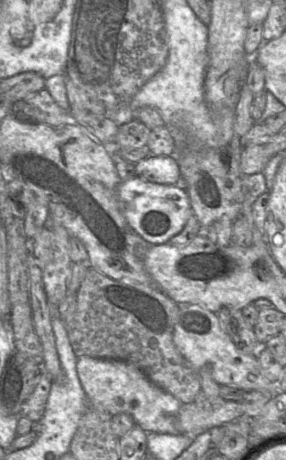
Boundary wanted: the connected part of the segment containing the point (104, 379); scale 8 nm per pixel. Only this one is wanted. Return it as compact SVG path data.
M82 356L77 360L77 372L89 402L98 410L112 416L127 413L132 416L135 425L148 433L182 434L178 420L181 403L170 393L154 384L134 364L123 360Z

